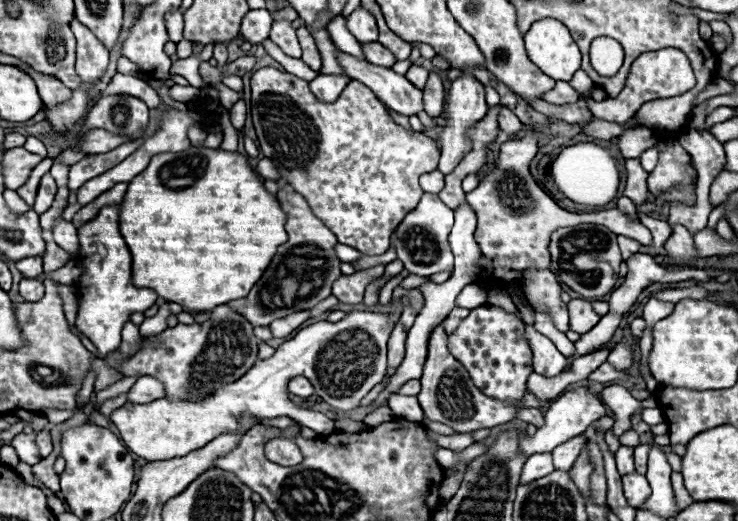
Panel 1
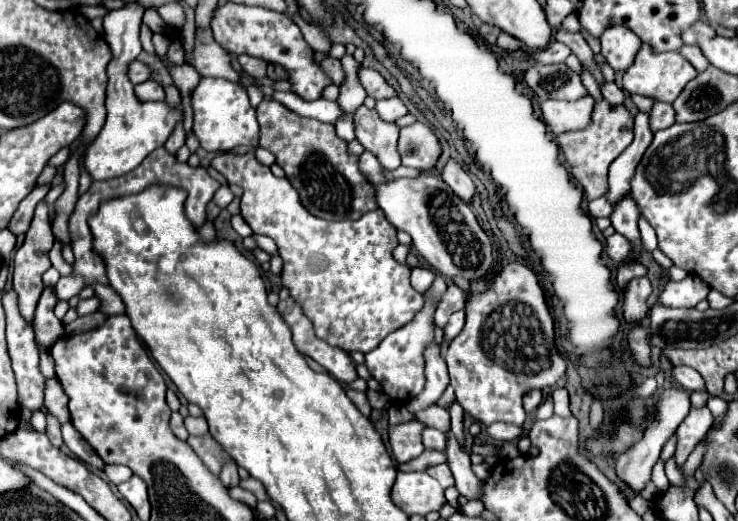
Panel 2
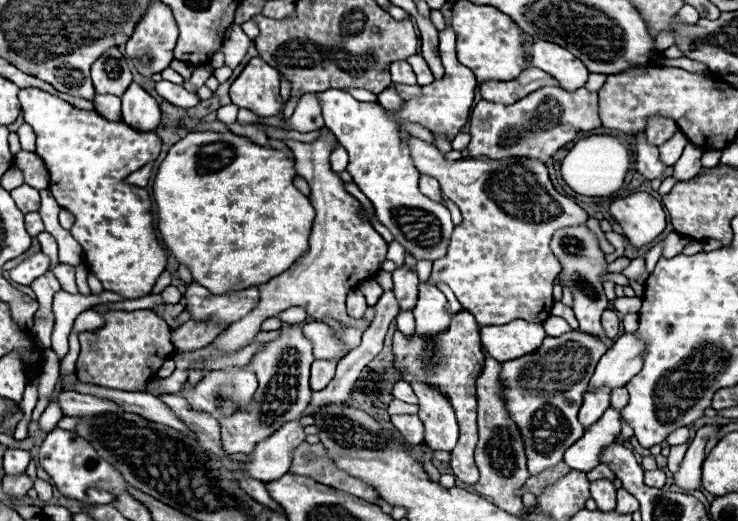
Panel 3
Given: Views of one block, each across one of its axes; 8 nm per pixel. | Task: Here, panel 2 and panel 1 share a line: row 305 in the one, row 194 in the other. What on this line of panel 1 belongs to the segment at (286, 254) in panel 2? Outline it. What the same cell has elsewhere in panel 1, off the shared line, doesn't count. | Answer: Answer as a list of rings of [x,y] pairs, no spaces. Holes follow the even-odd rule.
[[[260,68],[260,70],[256,70],[254,76],[252,76],[250,86],[252,86],[252,120],[254,120],[254,128],[256,128],[256,134],[258,134],[260,152],[274,162],[276,170],[280,172],[280,178],[286,178],[288,184],[290,184],[298,194],[302,194],[302,196],[306,198],[306,202],[308,202],[308,206],[312,208],[314,216],[320,218],[320,220],[338,236],[338,242],[340,242],[340,244],[352,246],[352,248],[356,248],[356,250],[360,250],[360,252],[364,252],[364,254],[384,254],[384,252],[388,250],[388,238],[390,238],[390,234],[392,234],[394,228],[402,222],[402,218],[406,216],[406,212],[410,212],[412,208],[416,208],[416,204],[420,202],[420,198],[422,198],[422,194],[424,194],[424,192],[420,190],[420,186],[418,186],[418,178],[420,178],[424,172],[436,170],[436,166],[438,166],[440,150],[438,150],[436,142],[434,142],[432,138],[424,136],[422,132],[412,132],[412,134],[410,134],[410,132],[406,132],[402,126],[398,126],[398,124],[390,118],[386,106],[372,94],[372,90],[368,90],[362,82],[356,82],[356,80],[352,80],[352,82],[344,88],[344,92],[340,94],[340,98],[338,98],[336,102],[330,102],[330,104],[320,102],[320,100],[310,92],[310,86],[308,86],[306,80],[302,80],[302,78],[294,76],[294,74],[288,74],[288,72],[280,72],[280,70],[276,70],[276,68]]]

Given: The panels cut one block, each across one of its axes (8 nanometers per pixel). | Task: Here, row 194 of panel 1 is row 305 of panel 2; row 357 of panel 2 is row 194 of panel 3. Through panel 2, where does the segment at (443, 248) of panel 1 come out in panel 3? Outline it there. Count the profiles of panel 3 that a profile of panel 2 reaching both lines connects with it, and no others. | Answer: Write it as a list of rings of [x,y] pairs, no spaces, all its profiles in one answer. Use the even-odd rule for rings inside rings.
[[[328,88],[322,92],[316,92],[316,96],[320,100],[326,126],[336,134],[338,142],[348,150],[350,164],[346,170],[350,172],[350,176],[354,178],[358,188],[370,198],[370,202],[376,210],[376,218],[392,232],[394,240],[400,242],[404,246],[404,250],[410,256],[414,256],[416,260],[434,262],[438,258],[444,258],[452,230],[454,230],[454,222],[452,222],[450,212],[444,204],[432,202],[430,198],[420,194],[420,190],[418,190],[420,172],[414,168],[408,144],[406,144],[406,136],[410,136],[410,134],[406,130],[402,130],[400,126],[396,126],[392,116],[386,116],[386,110],[378,102],[358,102],[348,92],[338,90],[338,88]]]

